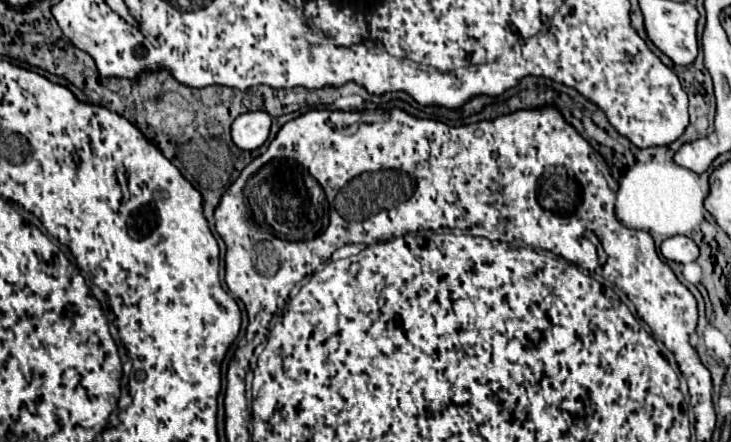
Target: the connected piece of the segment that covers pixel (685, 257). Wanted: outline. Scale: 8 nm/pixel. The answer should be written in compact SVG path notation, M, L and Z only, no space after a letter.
M671 236L671 238L663 240L661 254L667 260L687 264L687 262L695 262L699 258L699 246L687 236Z

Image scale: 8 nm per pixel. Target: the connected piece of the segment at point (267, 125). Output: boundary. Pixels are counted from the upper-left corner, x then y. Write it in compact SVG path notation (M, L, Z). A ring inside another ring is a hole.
M247 112L235 118L231 126L233 142L241 150L261 148L271 132L271 116L267 112Z

